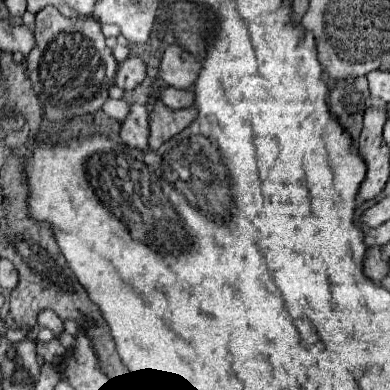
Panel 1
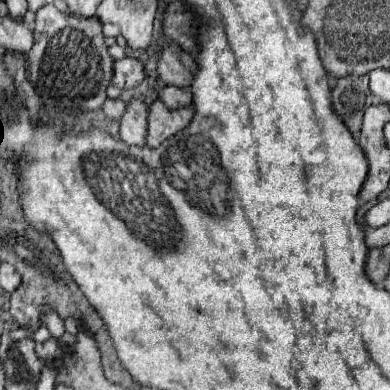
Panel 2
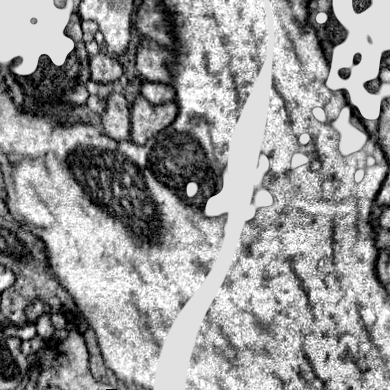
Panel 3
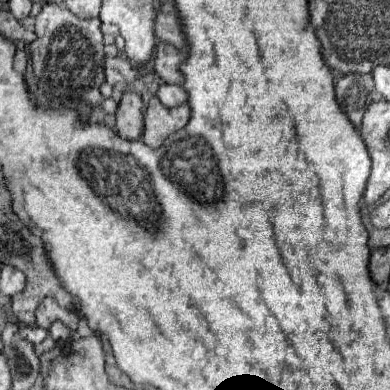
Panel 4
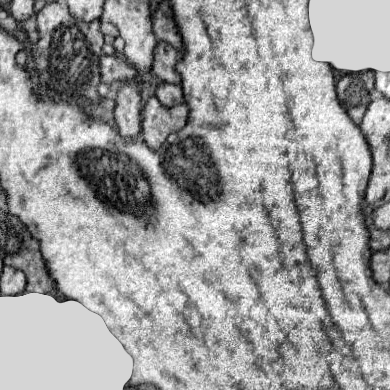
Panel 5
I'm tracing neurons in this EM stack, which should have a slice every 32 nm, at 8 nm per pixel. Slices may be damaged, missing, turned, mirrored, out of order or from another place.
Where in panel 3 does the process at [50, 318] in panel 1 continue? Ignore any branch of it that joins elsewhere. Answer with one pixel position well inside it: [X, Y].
[44, 325]

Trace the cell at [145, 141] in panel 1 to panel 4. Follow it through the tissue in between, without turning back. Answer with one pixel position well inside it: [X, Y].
[130, 114]

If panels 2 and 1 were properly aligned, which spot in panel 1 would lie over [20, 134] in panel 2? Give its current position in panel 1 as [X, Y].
[20, 134]

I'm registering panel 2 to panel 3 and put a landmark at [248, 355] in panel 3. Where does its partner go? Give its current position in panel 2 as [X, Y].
[238, 353]

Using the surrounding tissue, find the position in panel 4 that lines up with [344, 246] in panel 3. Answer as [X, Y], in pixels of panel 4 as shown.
[336, 245]

